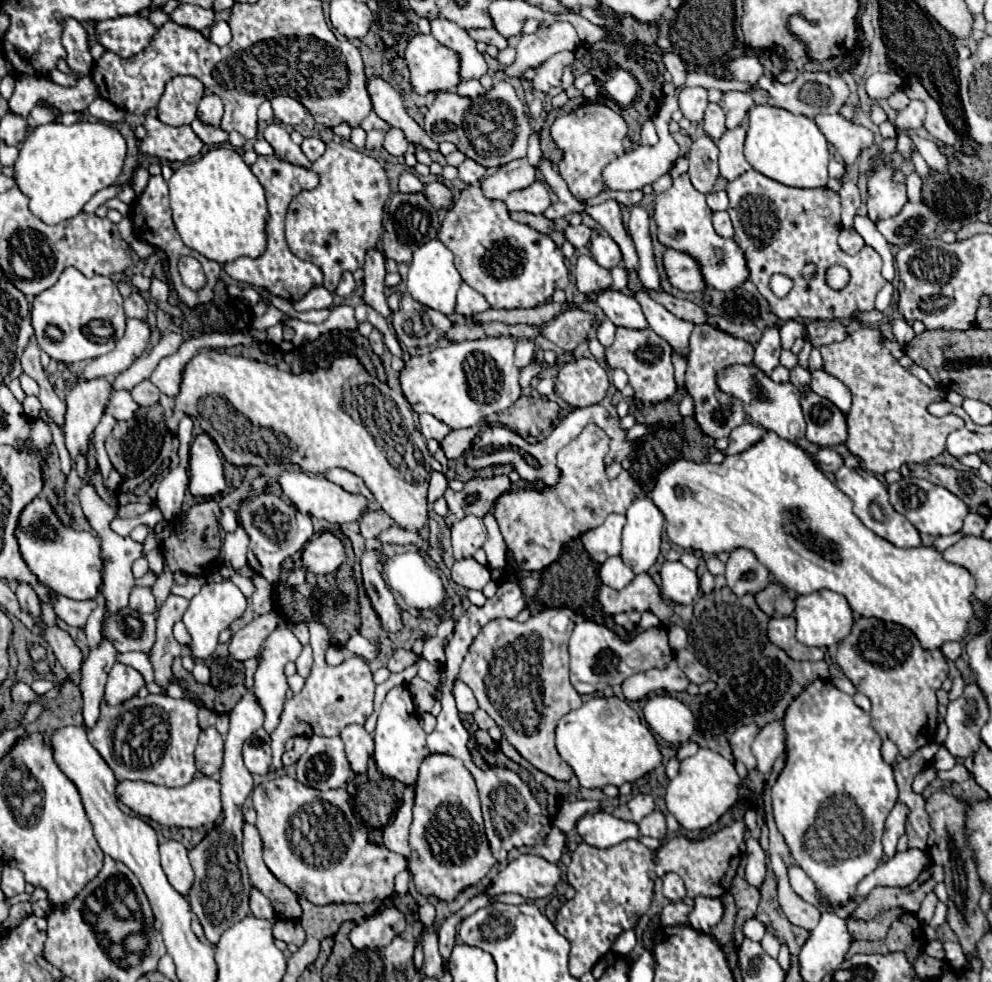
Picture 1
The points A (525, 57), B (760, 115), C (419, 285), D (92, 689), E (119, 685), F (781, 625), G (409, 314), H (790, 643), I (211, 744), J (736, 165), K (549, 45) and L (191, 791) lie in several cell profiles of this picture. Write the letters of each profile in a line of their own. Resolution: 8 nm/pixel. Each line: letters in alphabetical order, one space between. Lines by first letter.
A K
B
C
D
E
F H
G
I
J
L

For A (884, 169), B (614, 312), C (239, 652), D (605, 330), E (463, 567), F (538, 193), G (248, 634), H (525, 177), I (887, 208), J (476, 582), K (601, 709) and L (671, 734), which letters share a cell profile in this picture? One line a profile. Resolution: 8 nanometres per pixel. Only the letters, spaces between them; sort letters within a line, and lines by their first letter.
A I
B
C G
D
E J
F
H
K
L

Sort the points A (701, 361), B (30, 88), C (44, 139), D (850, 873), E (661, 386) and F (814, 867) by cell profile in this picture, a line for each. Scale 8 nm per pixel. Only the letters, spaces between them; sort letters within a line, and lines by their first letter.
A
B
C
D F
E

